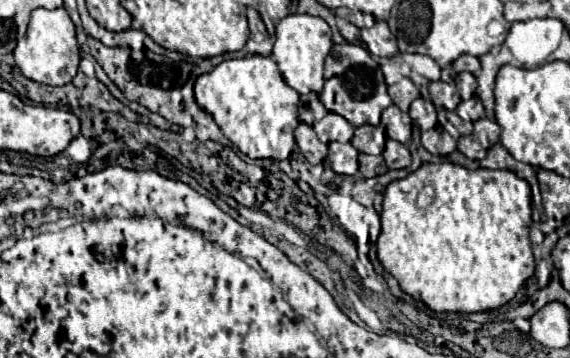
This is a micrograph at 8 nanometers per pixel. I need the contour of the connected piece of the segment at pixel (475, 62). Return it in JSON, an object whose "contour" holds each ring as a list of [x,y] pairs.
{"contour":[[[463,54],[453,62],[453,68],[455,68],[455,72],[465,72],[467,70],[471,74],[477,74],[479,72],[479,58]]]}

